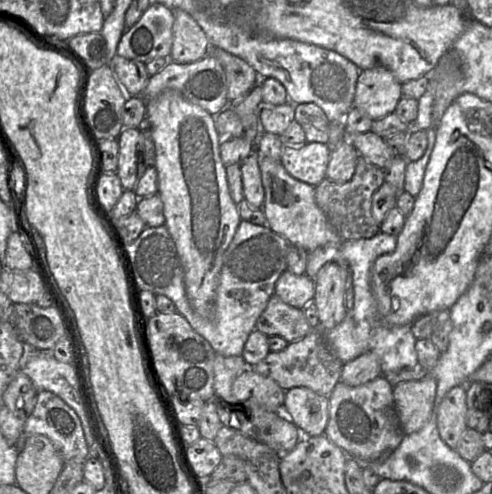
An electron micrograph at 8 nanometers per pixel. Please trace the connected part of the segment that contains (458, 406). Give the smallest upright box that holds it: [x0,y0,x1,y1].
[437,385,467,450]

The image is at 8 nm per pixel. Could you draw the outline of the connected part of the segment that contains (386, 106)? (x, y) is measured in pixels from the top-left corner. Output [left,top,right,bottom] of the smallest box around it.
[353,66,402,121]

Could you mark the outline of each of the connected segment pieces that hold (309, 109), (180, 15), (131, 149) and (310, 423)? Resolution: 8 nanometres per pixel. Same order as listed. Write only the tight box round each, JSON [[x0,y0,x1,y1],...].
[[294,103,331,143],[170,10,210,64],[117,128,146,190],[282,387,329,434]]

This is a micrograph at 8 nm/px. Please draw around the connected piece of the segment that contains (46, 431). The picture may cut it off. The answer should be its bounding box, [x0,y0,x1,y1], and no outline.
[15,391,89,462]

